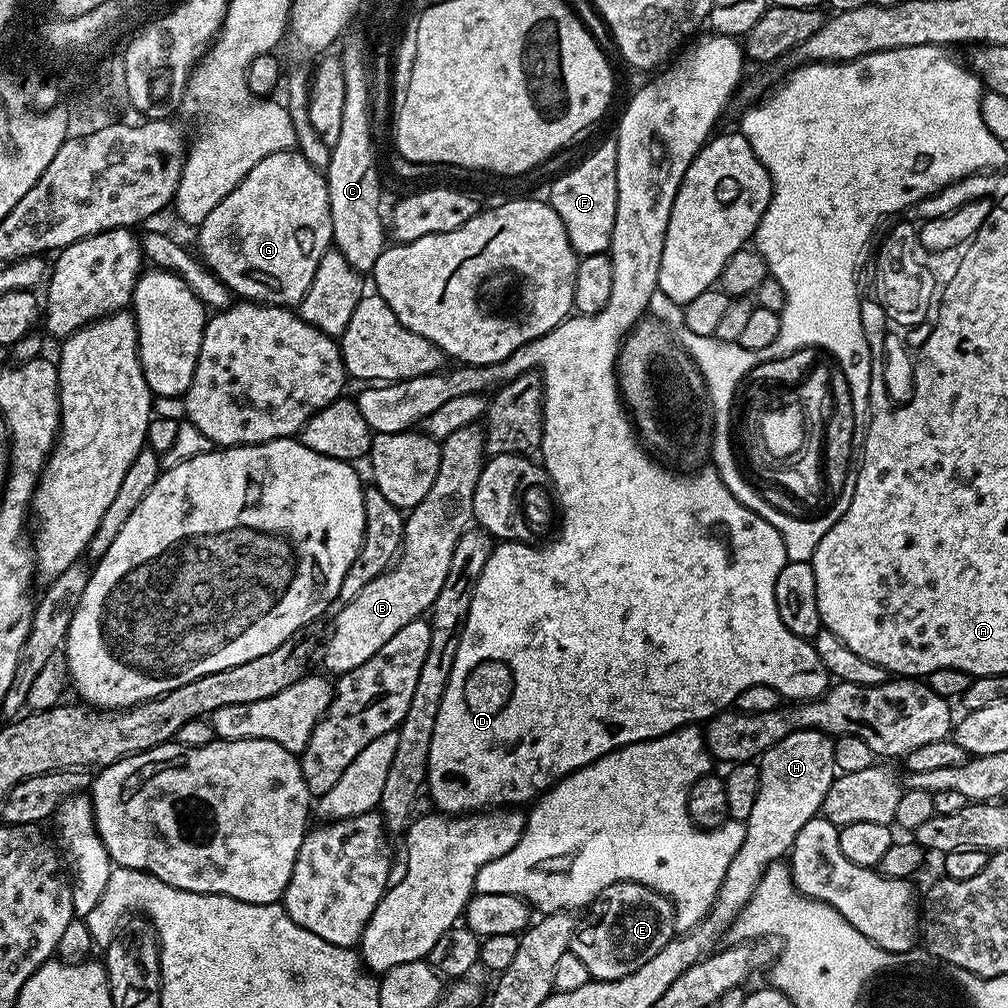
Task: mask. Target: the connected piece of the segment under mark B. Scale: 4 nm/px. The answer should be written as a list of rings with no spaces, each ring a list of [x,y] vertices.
[[[479,423],[462,426],[462,430],[454,430],[454,434],[450,434],[441,443],[438,478],[434,478],[430,494],[426,494],[426,498],[407,513],[404,541],[400,544],[399,556],[391,568],[374,578],[374,582],[366,582],[366,586],[362,586],[358,598],[346,602],[339,609],[341,612],[337,614],[336,621],[332,624],[332,633],[324,644],[325,673],[343,674],[362,666],[362,662],[374,658],[374,654],[378,654],[378,650],[382,650],[382,646],[386,646],[386,642],[390,642],[390,638],[394,638],[394,634],[398,634],[402,626],[421,619],[431,609],[434,598],[438,598],[442,586],[446,583],[454,546],[458,546],[458,538],[462,538],[464,531],[473,523],[474,486],[478,486],[478,478],[485,463],[484,429]]]

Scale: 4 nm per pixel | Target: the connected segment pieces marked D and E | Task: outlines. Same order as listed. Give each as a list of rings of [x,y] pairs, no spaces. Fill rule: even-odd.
[[[701,35],[679,59],[656,74],[661,76],[656,76],[649,84],[642,85],[633,94],[632,101],[625,106],[624,113],[620,116],[620,129],[614,133],[618,210],[614,214],[614,230],[608,247],[614,266],[610,299],[606,301],[606,306],[602,306],[602,310],[598,310],[598,314],[569,315],[568,319],[537,341],[537,360],[542,361],[539,371],[544,377],[544,433],[538,452],[539,455],[544,455],[544,468],[556,483],[556,496],[560,499],[558,507],[564,517],[564,528],[555,539],[543,546],[532,542],[497,543],[490,554],[490,562],[486,562],[486,567],[482,569],[482,578],[478,578],[474,602],[470,602],[470,614],[458,642],[458,654],[454,654],[454,670],[450,670],[450,682],[446,682],[446,694],[442,694],[442,702],[438,706],[434,738],[430,738],[426,792],[427,795],[432,795],[432,800],[440,807],[437,809],[441,813],[471,814],[491,809],[493,806],[527,805],[556,781],[564,779],[571,772],[577,772],[579,768],[590,766],[590,762],[622,746],[670,734],[684,724],[711,720],[719,712],[731,709],[738,694],[742,694],[742,690],[747,690],[750,686],[774,686],[774,690],[778,690],[781,698],[788,702],[817,700],[830,687],[828,671],[826,666],[822,666],[822,658],[818,658],[815,643],[798,638],[798,634],[790,634],[790,630],[782,626],[782,618],[778,618],[778,602],[774,602],[774,582],[778,582],[778,570],[782,570],[782,566],[789,561],[782,534],[778,534],[778,530],[774,530],[774,526],[770,526],[766,518],[754,514],[754,510],[738,502],[738,498],[730,494],[726,482],[722,482],[715,468],[704,466],[691,474],[677,474],[671,467],[653,458],[634,431],[629,413],[622,403],[620,385],[616,383],[616,360],[620,357],[620,345],[625,335],[632,331],[636,321],[647,313],[644,311],[647,310],[652,295],[657,295],[660,286],[658,270],[662,266],[662,246],[668,244],[666,226],[670,222],[670,210],[674,206],[674,198],[678,194],[682,178],[690,162],[713,135],[712,127],[719,122],[728,99],[735,92],[737,95],[742,84],[740,75],[744,72],[746,57],[741,41],[730,36],[707,35]]]
[[[635,882],[606,886],[583,916],[572,935],[570,950],[586,962],[586,970],[593,980],[617,980],[634,974],[638,966],[646,966],[678,932],[671,900],[650,886]]]

